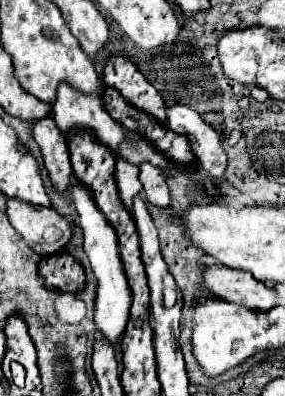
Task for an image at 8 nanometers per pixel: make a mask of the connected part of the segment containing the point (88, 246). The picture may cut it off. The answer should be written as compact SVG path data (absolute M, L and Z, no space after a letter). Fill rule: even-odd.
M72 176L72 186L70 186L70 198L78 210L78 216L80 216L78 220L84 230L84 250L88 254L90 266L98 280L94 322L96 322L98 332L118 350L118 344L120 344L126 324L128 324L130 304L132 304L132 292L130 292L124 264L122 264L120 252L118 252L118 236L116 236L114 228L110 228L110 224L106 224L106 218L102 216L102 212L98 212L98 208L94 208L94 202L90 200L90 192L86 192L82 188L82 184L78 184L78 180L74 180L74 176Z

